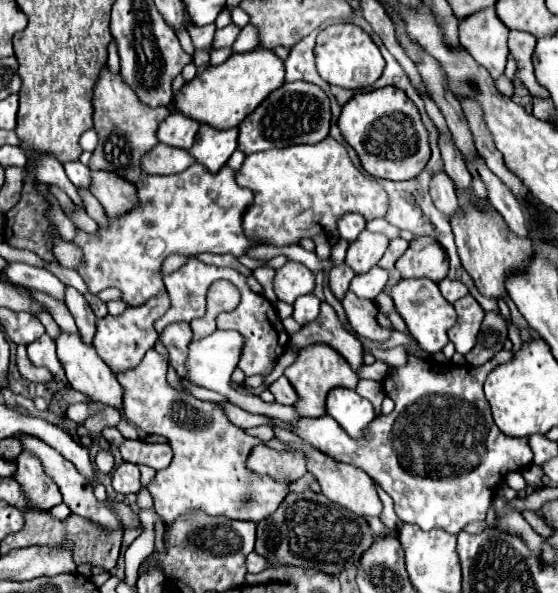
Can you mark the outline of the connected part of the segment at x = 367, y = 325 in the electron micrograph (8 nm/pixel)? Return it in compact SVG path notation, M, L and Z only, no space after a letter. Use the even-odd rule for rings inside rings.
M348 291L342 299L342 307L346 311L348 321L362 337L368 337L372 341L386 341L394 331L392 323L378 311L374 301L358 299L354 293Z

